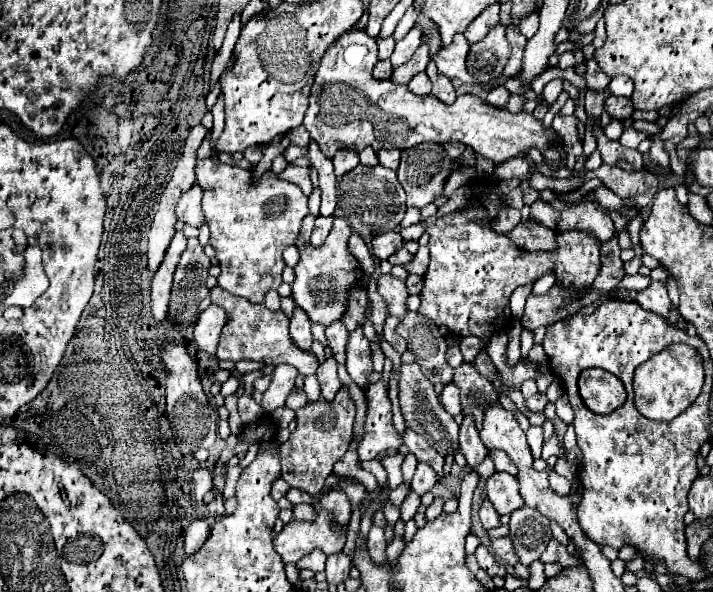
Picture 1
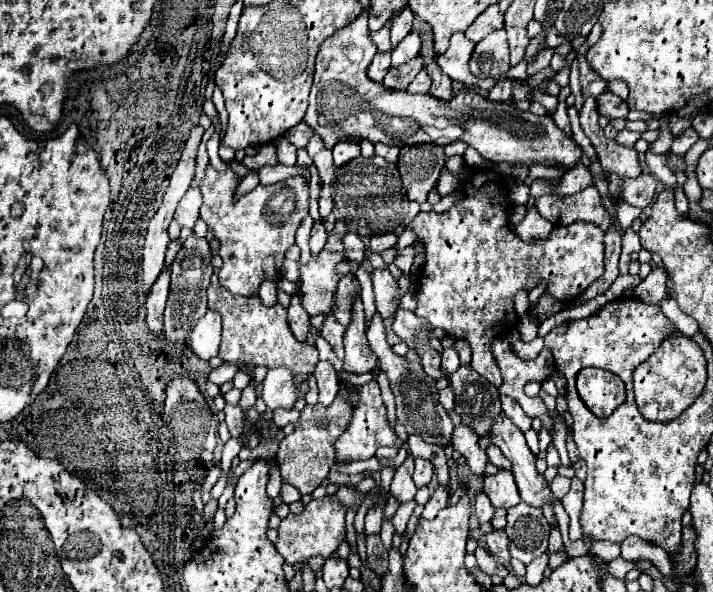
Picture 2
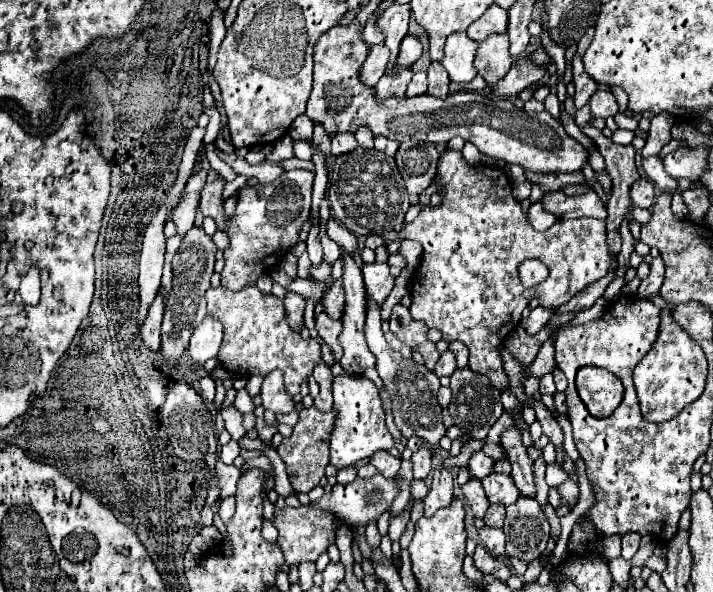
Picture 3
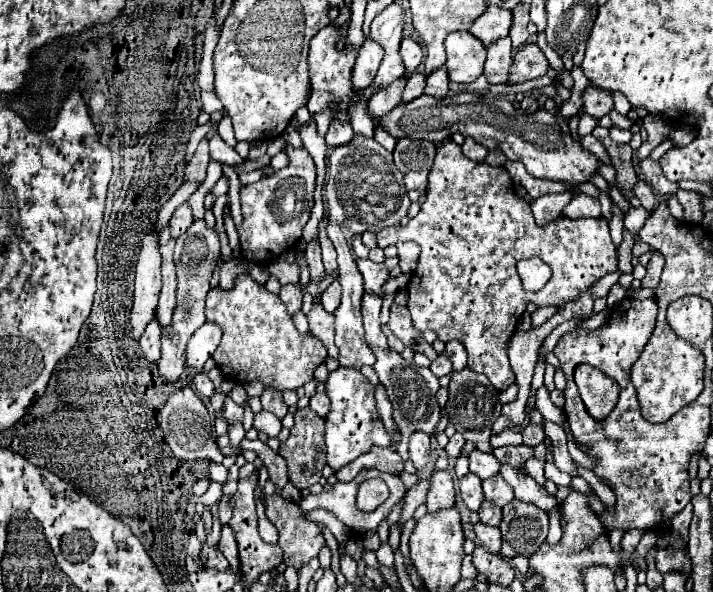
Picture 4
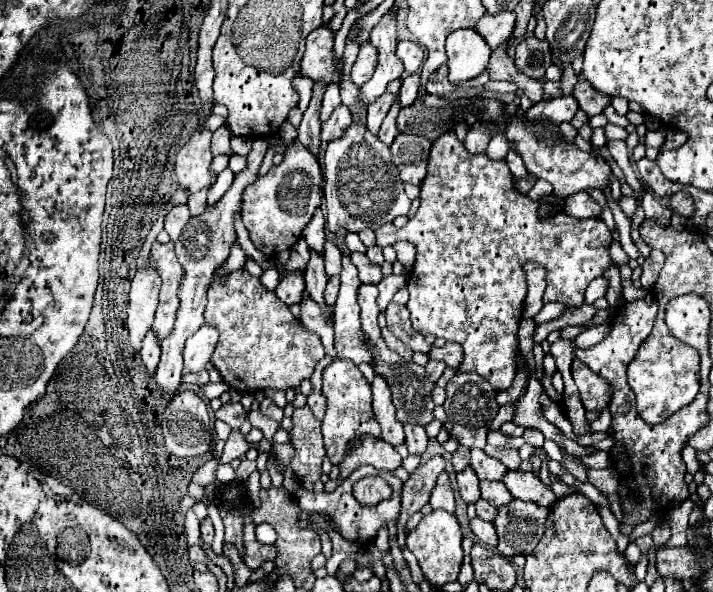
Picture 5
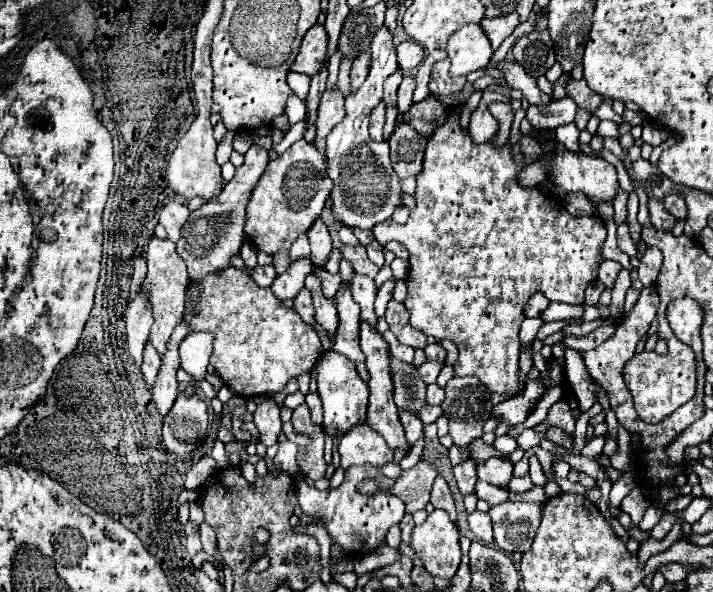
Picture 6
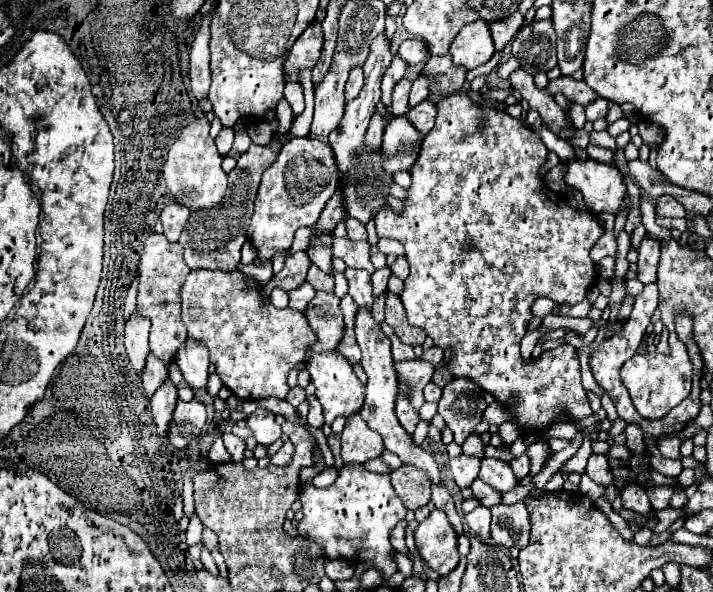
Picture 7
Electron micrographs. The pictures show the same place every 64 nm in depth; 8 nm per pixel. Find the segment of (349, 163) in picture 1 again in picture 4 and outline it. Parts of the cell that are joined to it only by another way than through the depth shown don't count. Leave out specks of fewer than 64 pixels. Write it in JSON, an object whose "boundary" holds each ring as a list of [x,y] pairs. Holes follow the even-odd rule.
{"boundary":[[[332,120],[328,132],[326,132],[326,144],[330,148],[338,146],[338,144],[344,144],[344,142],[350,142],[350,138],[354,136],[354,130],[350,124],[344,124],[342,120]]]}

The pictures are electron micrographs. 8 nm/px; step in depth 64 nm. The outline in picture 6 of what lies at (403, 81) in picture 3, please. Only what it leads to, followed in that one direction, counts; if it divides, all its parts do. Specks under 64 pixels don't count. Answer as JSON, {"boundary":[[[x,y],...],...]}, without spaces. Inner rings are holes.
{"boundary":[[[380,102],[380,104],[372,110],[372,114],[370,114],[370,136],[372,136],[372,140],[382,140],[382,138],[384,138],[384,136],[382,136],[384,110],[386,110],[386,106],[384,106],[384,102]]]}

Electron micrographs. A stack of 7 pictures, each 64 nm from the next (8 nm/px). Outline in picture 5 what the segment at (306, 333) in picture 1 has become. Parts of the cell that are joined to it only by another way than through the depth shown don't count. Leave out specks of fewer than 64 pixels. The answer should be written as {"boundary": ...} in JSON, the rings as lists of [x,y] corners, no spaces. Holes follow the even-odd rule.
{"boundary":[[[294,270],[286,276],[282,276],[280,284],[276,286],[276,296],[286,302],[288,306],[294,302],[300,302],[302,294],[304,294],[304,272],[302,270]]]}

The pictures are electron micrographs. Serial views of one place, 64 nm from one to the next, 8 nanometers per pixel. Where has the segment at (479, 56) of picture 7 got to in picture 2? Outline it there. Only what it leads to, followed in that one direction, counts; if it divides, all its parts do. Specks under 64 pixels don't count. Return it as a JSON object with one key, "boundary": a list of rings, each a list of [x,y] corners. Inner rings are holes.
{"boundary":[[[456,32],[452,38],[450,38],[450,46],[444,54],[440,54],[436,58],[438,66],[442,68],[444,74],[448,74],[452,80],[456,82],[462,82],[466,86],[478,86],[484,89],[486,82],[484,79],[476,78],[472,76],[470,68],[468,68],[468,62],[470,62],[470,56],[472,56],[472,48],[476,44],[472,40],[468,40],[464,36],[464,32]]]}

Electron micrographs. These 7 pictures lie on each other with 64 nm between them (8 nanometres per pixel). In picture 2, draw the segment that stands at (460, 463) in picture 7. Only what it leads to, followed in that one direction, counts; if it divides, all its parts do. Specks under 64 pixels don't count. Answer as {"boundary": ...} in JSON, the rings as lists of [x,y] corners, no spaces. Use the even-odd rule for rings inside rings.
{"boundary":[[[478,492],[474,496],[474,512],[476,512],[480,522],[490,522],[490,518],[494,514],[494,508],[492,508],[492,504],[490,504],[490,500],[484,492]]]}

